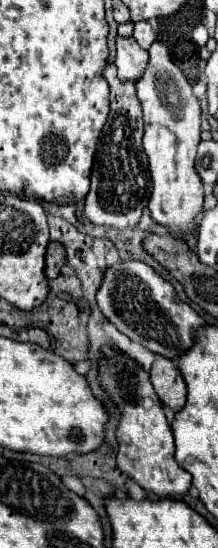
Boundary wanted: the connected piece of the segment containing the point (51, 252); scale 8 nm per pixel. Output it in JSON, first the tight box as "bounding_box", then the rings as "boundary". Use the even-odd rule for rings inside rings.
{"bounding_box":[45,241,65,279],"boundary":[[[51,241],[49,247],[47,247],[47,265],[45,265],[45,273],[49,279],[55,279],[61,271],[61,267],[65,265],[65,247],[63,243],[57,243],[57,241]]]}

